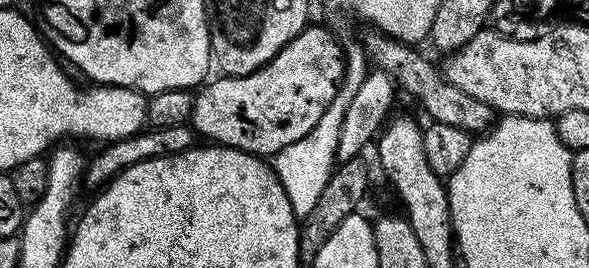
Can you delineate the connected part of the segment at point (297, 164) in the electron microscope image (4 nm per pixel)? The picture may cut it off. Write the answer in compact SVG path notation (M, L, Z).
M349 50L344 64L344 82L340 84L340 91L330 101L326 113L322 113L322 121L302 137L302 141L294 141L294 145L286 145L274 157L274 170L282 189L286 189L286 197L290 197L290 205L298 217L303 217L313 212L314 205L318 202L318 197L325 189L326 183L334 168L337 166L336 150L338 149L338 133L342 133L342 117L346 117L346 109L350 106L350 101L354 98L354 93L358 93L358 85L370 70L370 64L363 50Z

